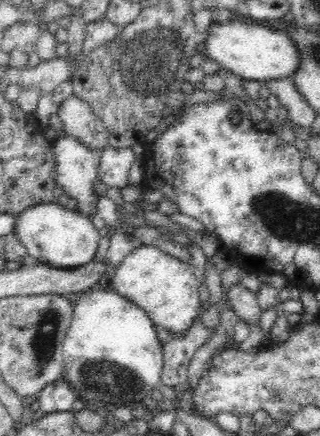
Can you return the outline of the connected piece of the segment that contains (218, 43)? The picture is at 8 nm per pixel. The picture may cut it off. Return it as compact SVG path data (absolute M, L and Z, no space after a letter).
M230 18L227 22L214 22L201 35L205 43L205 58L215 61L243 80L255 79L267 82L271 78L289 77L299 63L299 54L293 42L283 31L271 30L251 19L244 21Z

